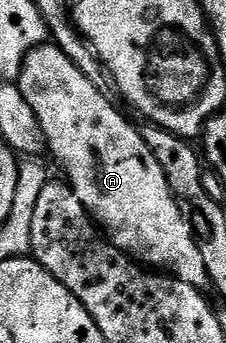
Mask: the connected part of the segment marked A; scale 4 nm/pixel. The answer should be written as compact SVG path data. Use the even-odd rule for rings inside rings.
M48 45L35 46L26 56L24 67L20 69L18 85L30 108L34 108L34 116L38 116L47 149L50 154L52 150L53 156L60 161L65 174L63 177L68 185L72 187L78 200L82 200L93 222L113 246L145 267L167 272L171 277L178 278L201 292L207 291L210 279L206 264L202 264L202 252L198 252L192 226L184 217L184 211L173 196L172 189L168 187L162 164L158 164L155 152L149 148L146 140L142 140L139 129L135 125L132 127L112 107L111 100L76 67L79 65L65 56L59 45Z

